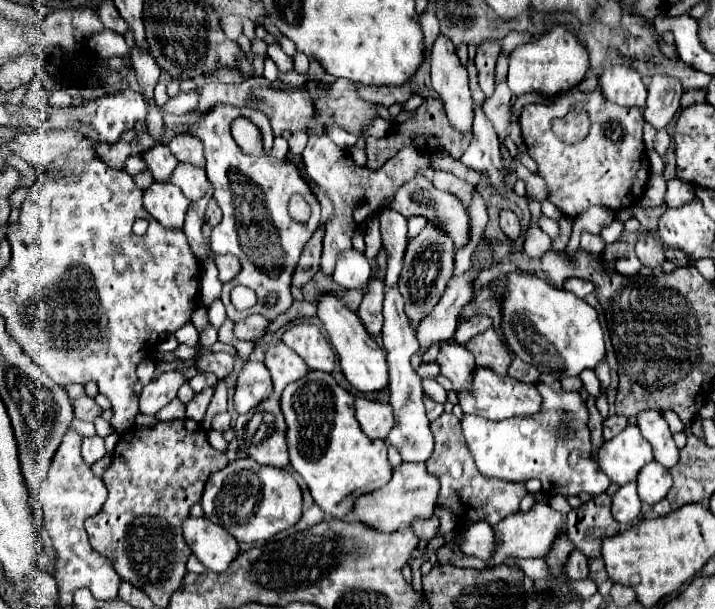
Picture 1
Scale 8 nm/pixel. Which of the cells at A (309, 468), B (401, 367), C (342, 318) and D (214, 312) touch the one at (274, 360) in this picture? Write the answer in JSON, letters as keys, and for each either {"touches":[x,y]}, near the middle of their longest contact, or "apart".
{"A":{"touches":[294,381]},"B":"apart","C":"apart","D":"apart"}

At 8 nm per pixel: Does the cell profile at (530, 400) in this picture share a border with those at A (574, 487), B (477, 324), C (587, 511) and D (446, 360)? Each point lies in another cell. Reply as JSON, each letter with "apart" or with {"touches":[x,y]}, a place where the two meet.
{"A":{"touches":[513,416]},"B":"apart","C":"apart","D":{"touches":[471,382]}}

